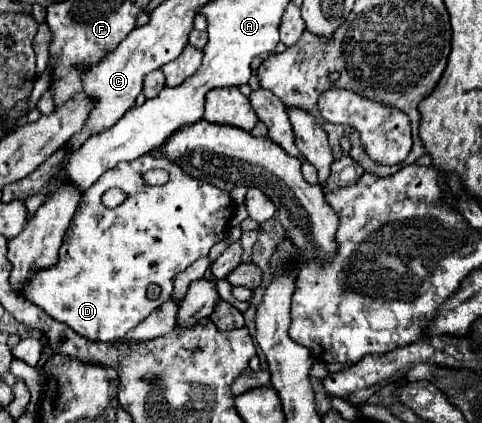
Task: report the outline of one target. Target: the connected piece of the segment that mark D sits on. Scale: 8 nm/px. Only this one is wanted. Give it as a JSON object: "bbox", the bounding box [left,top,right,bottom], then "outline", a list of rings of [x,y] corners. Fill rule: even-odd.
{"bbox":[23,155,233,341],"outline":[[[143,155],[135,161],[119,163],[117,167],[101,175],[101,179],[97,179],[97,183],[93,183],[93,187],[83,193],[79,211],[75,213],[67,235],[63,237],[59,261],[49,269],[35,271],[31,279],[23,285],[23,293],[47,315],[69,325],[85,339],[119,341],[133,327],[145,321],[157,307],[161,307],[165,299],[171,297],[173,277],[187,269],[187,265],[191,265],[195,259],[205,257],[209,249],[225,237],[231,217],[233,203],[229,199],[229,193],[185,175],[177,165],[169,163],[167,159],[153,159],[149,155]],[[151,169],[165,169],[169,173],[169,181],[159,187],[147,185],[143,181],[143,173]],[[111,187],[119,187],[127,193],[127,199],[115,209],[109,209],[101,203],[101,195]],[[149,283],[157,283],[161,287],[161,295],[155,301],[145,299],[145,289]]]}

